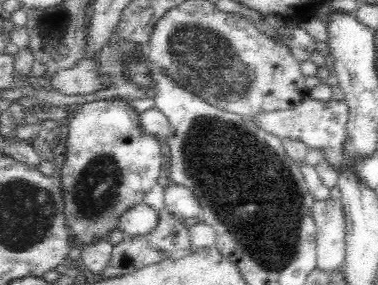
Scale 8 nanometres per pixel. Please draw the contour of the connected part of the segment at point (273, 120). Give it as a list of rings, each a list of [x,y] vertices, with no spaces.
[[[307,95],[302,100],[302,103],[293,110],[264,110],[253,115],[253,120],[262,126],[268,133],[273,133],[281,140],[284,138],[297,139],[304,142],[309,149],[314,147],[322,147],[327,151],[326,159],[331,162],[331,165],[336,171],[340,166],[346,165],[342,158],[341,143],[345,138],[345,125],[347,120],[347,103],[330,99],[326,101],[316,101]]]

